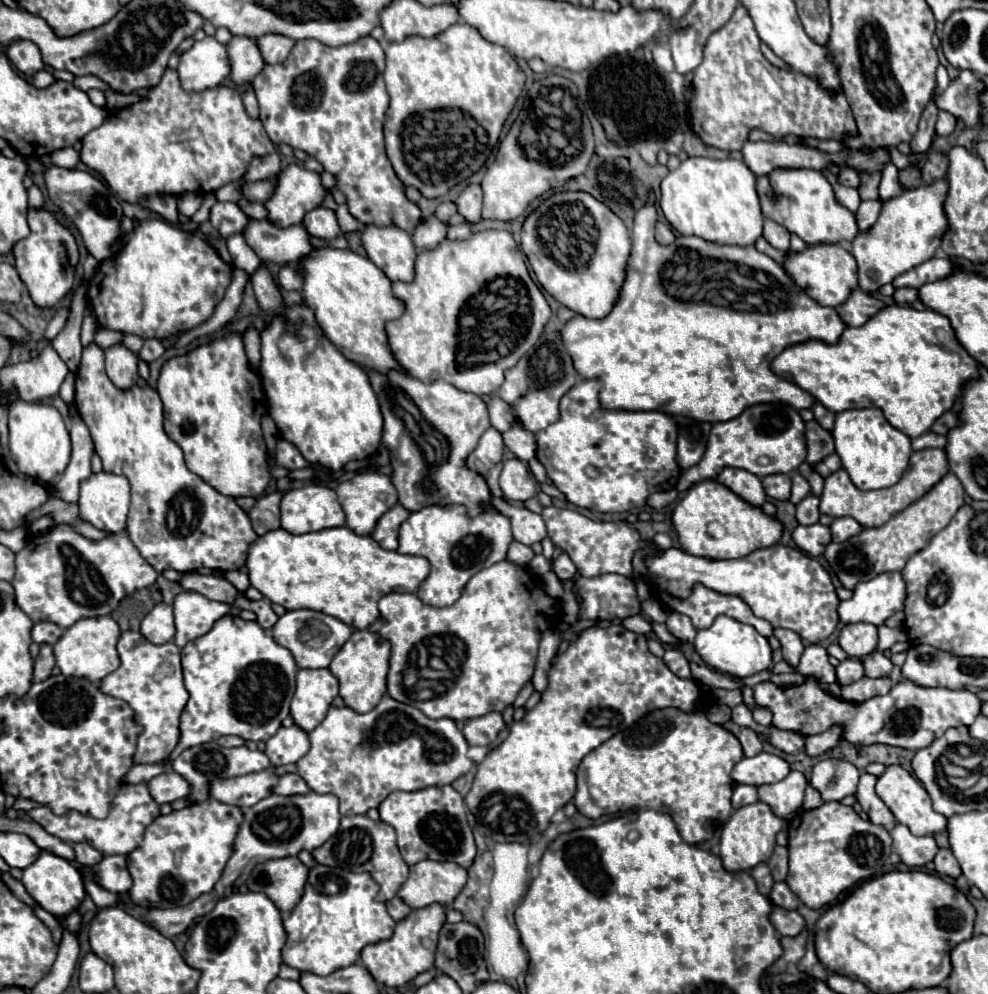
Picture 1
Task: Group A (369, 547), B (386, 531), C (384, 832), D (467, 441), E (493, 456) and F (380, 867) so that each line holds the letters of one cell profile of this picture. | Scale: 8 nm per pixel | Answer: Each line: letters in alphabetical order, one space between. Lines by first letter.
A
B
C F
D
E

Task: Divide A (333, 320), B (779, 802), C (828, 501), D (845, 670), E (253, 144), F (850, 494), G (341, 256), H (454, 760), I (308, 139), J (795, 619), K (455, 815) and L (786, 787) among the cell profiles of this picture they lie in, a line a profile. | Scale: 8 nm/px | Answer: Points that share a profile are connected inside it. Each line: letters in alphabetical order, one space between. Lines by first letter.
A G
B L
C F
D
E
H
I
J
K

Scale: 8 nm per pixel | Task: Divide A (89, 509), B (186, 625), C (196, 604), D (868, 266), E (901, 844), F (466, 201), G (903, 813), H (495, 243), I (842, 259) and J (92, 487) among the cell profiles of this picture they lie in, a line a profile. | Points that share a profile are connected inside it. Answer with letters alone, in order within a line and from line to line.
A J
B C
D
E
F
G
H
I

